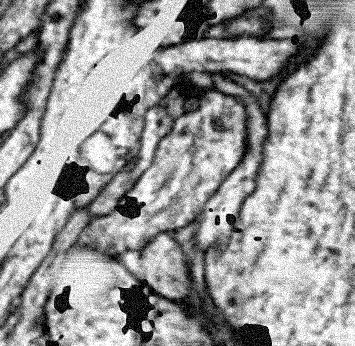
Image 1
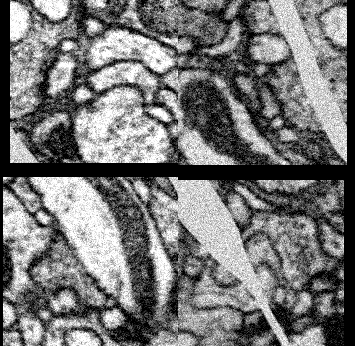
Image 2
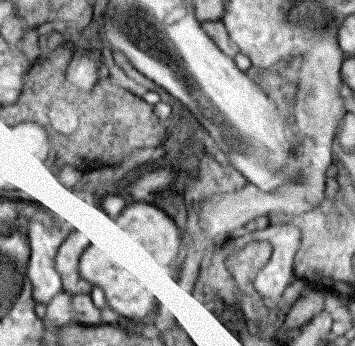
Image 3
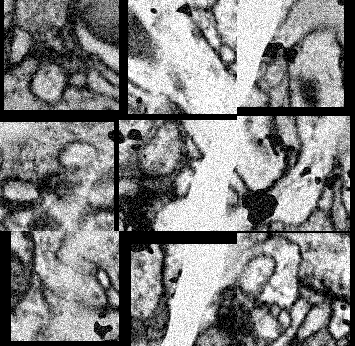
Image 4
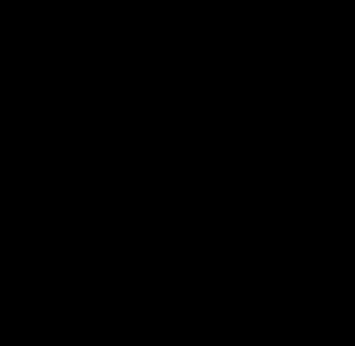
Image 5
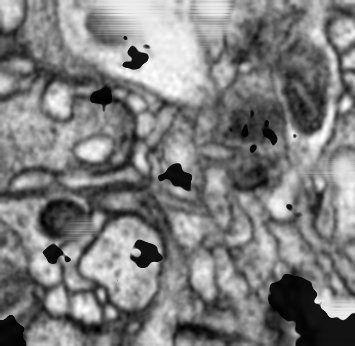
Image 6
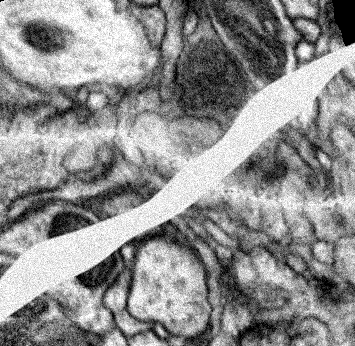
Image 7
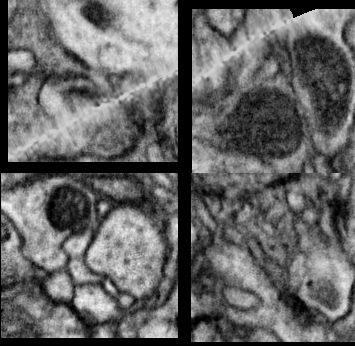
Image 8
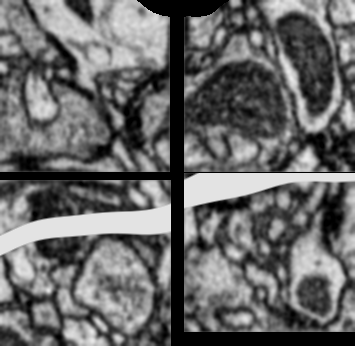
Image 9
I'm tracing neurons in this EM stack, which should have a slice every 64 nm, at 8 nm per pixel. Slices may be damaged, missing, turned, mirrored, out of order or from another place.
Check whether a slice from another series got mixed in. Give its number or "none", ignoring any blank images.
1

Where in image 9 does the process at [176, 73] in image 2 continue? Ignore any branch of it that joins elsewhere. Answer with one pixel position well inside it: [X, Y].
[46, 317]

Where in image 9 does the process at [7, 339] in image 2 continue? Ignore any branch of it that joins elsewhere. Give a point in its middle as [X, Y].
[353, 43]

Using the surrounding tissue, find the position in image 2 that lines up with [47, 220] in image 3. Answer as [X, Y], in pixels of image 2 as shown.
[98, 42]

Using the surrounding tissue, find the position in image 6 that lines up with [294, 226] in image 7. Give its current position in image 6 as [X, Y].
[260, 238]

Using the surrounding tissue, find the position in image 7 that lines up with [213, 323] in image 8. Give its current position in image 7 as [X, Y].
[255, 332]

